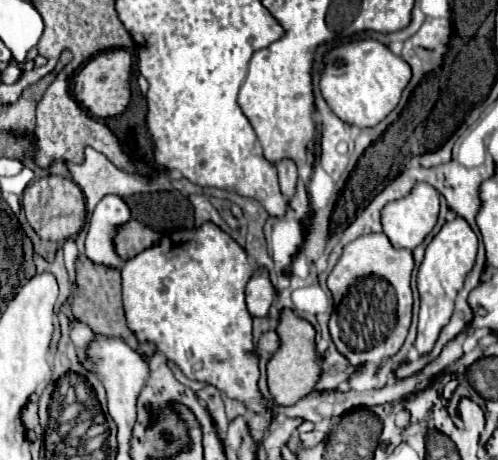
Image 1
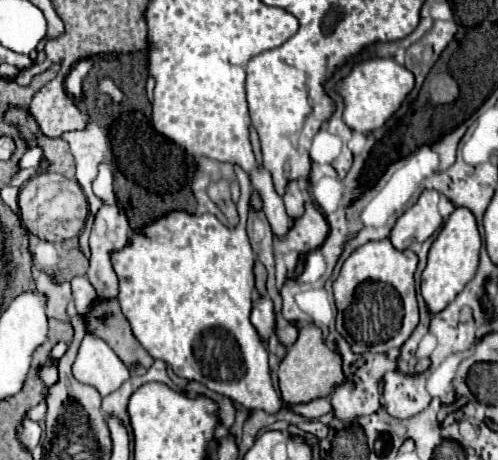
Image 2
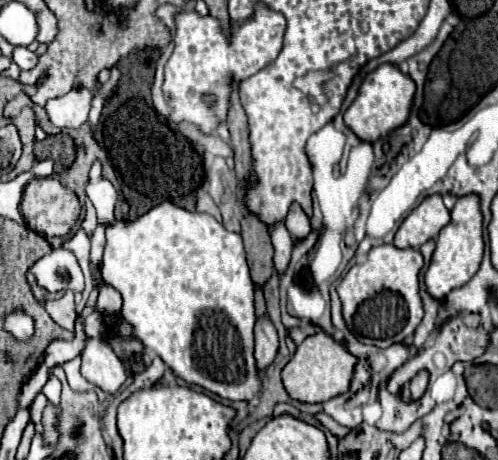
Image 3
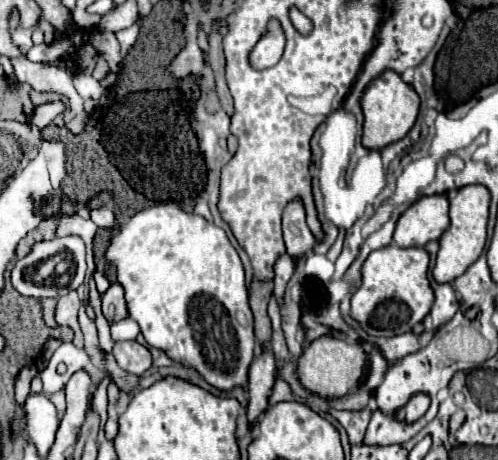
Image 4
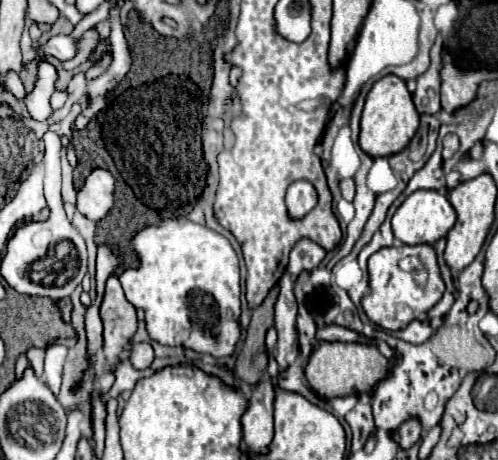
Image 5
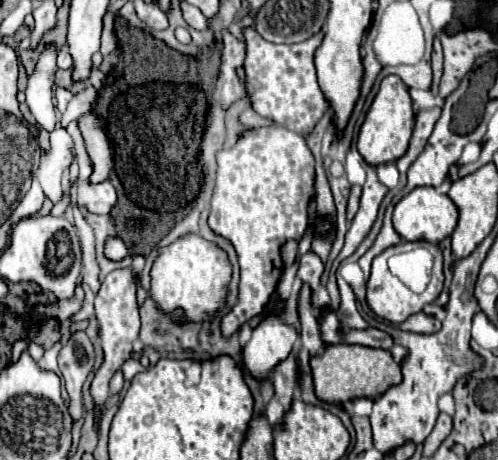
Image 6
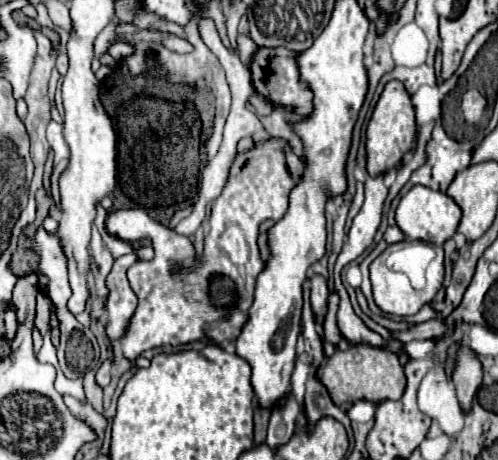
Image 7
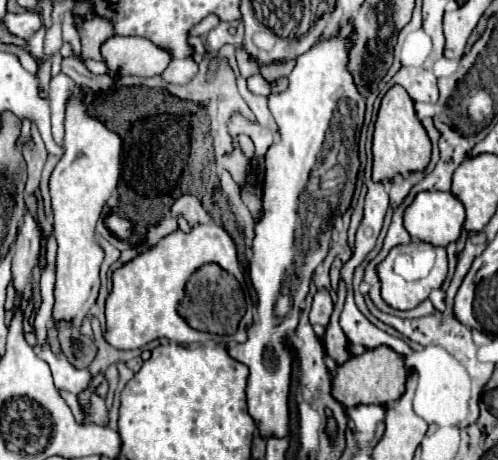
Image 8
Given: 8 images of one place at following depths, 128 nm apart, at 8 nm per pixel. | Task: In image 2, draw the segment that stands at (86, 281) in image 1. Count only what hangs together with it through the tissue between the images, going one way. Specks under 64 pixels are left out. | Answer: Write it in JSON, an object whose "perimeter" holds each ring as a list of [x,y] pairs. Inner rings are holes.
{"perimeter":[[[116,298],[100,300],[100,304],[94,304],[84,320],[86,330],[100,336],[114,352],[144,352],[144,348],[134,338],[128,320],[120,312]]]}

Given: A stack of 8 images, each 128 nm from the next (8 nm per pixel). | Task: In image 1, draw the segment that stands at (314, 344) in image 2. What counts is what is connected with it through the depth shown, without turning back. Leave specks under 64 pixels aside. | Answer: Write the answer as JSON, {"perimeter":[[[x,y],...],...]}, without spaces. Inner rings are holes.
{"perimeter":[[[284,308],[278,318],[276,334],[280,336],[280,348],[270,356],[266,364],[268,390],[278,406],[292,406],[304,396],[312,394],[316,382],[320,380],[320,364],[316,362],[316,350],[314,350],[316,330],[308,320],[298,318],[292,310]]]}

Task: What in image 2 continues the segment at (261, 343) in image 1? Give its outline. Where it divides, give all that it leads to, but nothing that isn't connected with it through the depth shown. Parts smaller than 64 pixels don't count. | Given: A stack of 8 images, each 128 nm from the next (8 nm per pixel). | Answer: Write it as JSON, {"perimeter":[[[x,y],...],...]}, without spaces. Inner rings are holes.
{"perimeter":[[[292,322],[278,324],[278,328],[276,328],[276,338],[278,338],[278,342],[282,342],[286,348],[292,346],[292,344],[296,342],[296,338],[298,338],[298,328],[296,328],[296,324],[292,324]]]}

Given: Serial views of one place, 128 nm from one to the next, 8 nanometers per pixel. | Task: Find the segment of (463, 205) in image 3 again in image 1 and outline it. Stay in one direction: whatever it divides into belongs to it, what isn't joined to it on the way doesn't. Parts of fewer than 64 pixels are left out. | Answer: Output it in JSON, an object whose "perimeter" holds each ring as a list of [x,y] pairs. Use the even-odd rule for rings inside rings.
{"perimeter":[[[456,218],[446,222],[442,230],[434,236],[434,240],[426,246],[424,260],[418,268],[418,294],[420,294],[420,314],[418,314],[418,336],[416,336],[416,350],[426,354],[432,350],[440,330],[448,324],[454,312],[454,300],[458,290],[464,284],[466,274],[472,270],[476,260],[478,236],[472,232],[464,218]]]}

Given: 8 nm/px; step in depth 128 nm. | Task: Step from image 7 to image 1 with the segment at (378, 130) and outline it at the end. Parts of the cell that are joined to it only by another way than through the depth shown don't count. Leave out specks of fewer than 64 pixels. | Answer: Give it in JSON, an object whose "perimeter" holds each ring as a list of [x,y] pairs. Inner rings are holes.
{"perimeter":[[[364,38],[336,46],[324,54],[320,92],[340,120],[358,128],[368,128],[382,122],[396,108],[408,82],[410,66],[400,56],[392,54],[382,42]]]}

